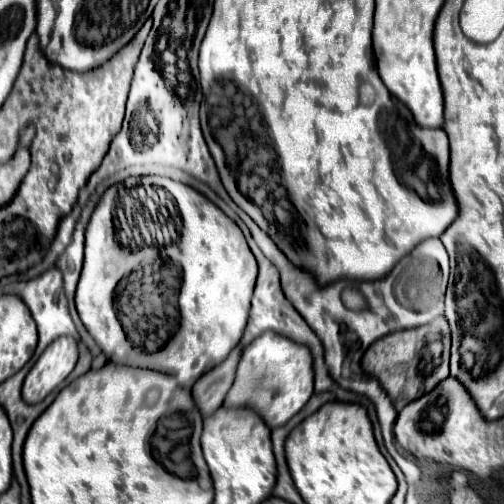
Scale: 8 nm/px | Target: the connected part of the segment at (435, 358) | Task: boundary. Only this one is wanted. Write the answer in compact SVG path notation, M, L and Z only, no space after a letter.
M445 315L437 317L433 323L403 329L389 333L377 339L363 355L363 369L375 375L381 385L387 389L397 411L401 411L409 401L429 393L443 377L449 375L449 357L451 357L451 329Z

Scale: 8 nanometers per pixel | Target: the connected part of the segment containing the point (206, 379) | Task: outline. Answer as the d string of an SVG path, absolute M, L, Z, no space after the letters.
M237 345L223 363L219 363L215 369L205 373L195 385L193 385L193 397L203 413L203 417L209 417L215 409L219 409L225 401L227 391L233 385L239 359L243 355L243 345Z

